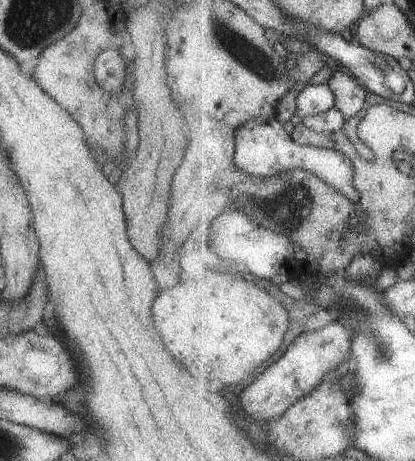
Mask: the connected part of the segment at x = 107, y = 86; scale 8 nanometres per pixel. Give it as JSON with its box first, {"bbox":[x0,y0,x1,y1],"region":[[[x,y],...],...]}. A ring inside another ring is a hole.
{"bbox":[95,49,126,91],"region":[[[106,49],[98,54],[95,61],[95,77],[104,91],[116,91],[126,78],[126,59],[116,49]]]}

